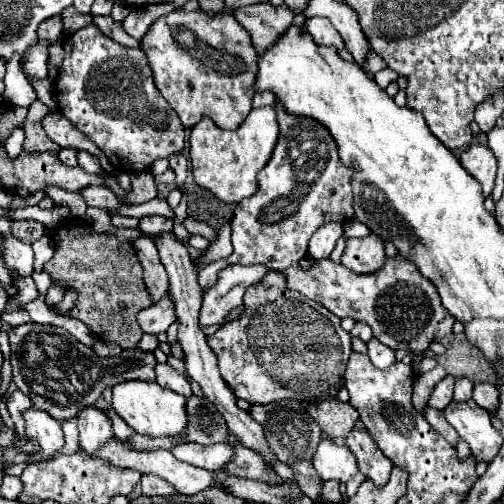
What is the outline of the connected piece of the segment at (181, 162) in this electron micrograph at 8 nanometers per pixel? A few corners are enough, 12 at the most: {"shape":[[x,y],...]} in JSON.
{"shape":[[182,153],[170,157],[176,185],[186,181],[188,161]]}

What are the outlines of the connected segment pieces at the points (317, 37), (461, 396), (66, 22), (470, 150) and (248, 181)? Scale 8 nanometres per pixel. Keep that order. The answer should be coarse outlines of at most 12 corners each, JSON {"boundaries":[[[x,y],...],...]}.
{"boundaries":[[[306,19],[306,29],[318,45],[344,47],[328,19]],[[458,377],[454,401],[468,401],[472,397],[472,381]],[[72,7],[62,13],[64,33],[70,35],[92,23],[92,15],[80,15]],[[470,145],[460,163],[480,181],[484,197],[494,189],[498,169],[492,149]],[[274,107],[190,133],[194,181],[224,203],[258,191],[278,143]]]}

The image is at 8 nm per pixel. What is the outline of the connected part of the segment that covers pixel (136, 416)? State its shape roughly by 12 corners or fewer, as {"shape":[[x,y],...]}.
{"shape":[[122,381],[112,409],[150,437],[186,427],[186,399],[158,383]]}

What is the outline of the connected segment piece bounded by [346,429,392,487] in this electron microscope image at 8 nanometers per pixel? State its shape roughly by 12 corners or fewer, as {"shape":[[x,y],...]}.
{"shape":[[354,429],[346,445],[374,485],[386,485],[392,463],[366,429]]}

